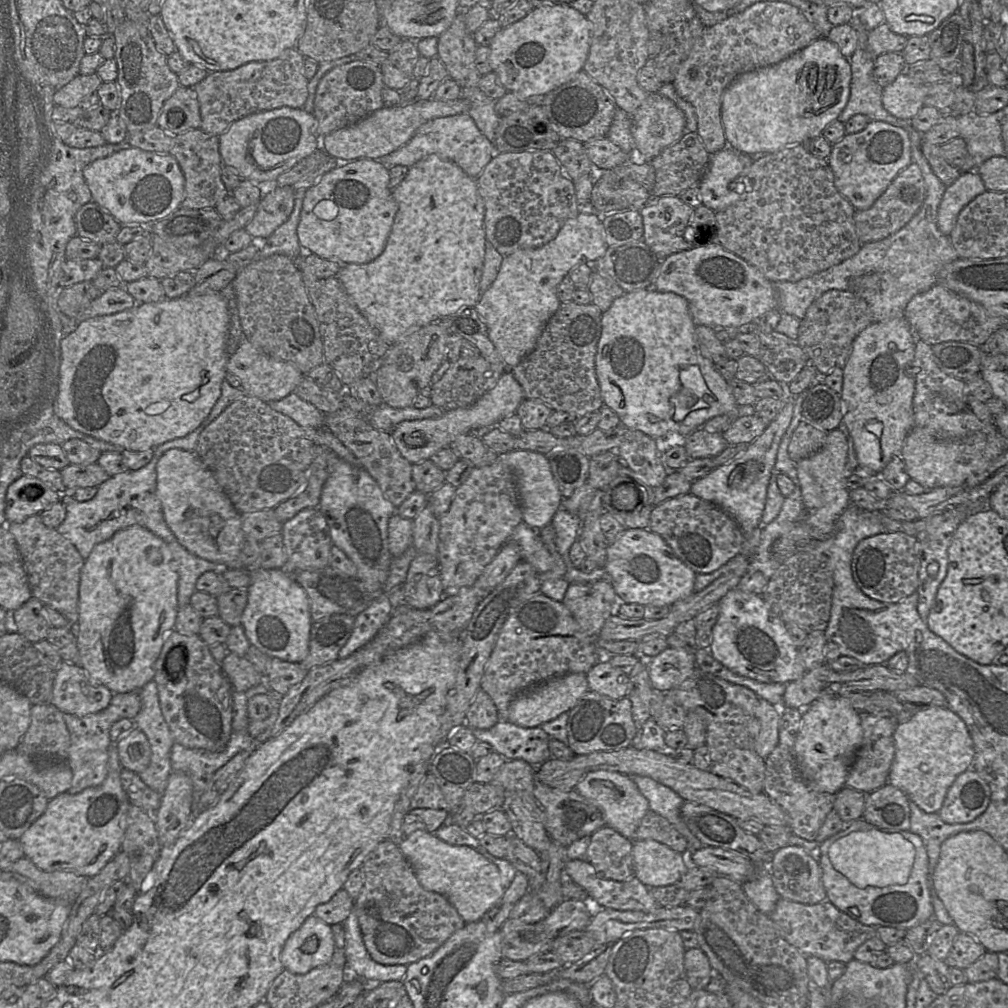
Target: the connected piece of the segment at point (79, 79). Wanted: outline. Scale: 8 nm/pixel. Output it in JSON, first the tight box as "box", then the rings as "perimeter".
{"box":[54,74,102,108],"perimeter":[[[97,74],[78,75],[54,95],[55,107],[72,108],[97,92],[102,80]]]}

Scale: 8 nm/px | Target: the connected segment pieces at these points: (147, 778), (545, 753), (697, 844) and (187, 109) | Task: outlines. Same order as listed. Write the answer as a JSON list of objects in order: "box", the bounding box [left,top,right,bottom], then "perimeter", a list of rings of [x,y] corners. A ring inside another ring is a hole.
[{"box":[132,679,175,794],"perimeter":[[[154,679],[138,690],[138,695],[141,708],[132,720],[134,728],[145,734],[151,748],[150,763],[138,776],[150,789],[163,794],[172,772],[170,754],[175,740],[161,712]]]},{"box":[471,721,551,767],"perimeter":[[[498,721],[489,729],[471,728],[478,741],[489,743],[506,760],[522,759],[538,767],[551,758],[548,734],[538,727],[521,727]]]},{"box":[628,775,702,856],"perimeter":[[[628,775],[649,802],[649,809],[665,817],[680,832],[688,843],[687,856],[702,847],[700,840],[692,834],[681,817],[681,807],[685,800],[671,788],[656,780],[640,775]]]},{"box":[157,86,200,136],"perimeter":[[[180,86],[170,98],[168,98],[160,112],[157,125],[172,136],[178,136],[194,129],[200,129],[200,106],[195,90],[191,87]],[[174,108],[179,108],[186,115],[186,120],[178,128],[168,123],[167,115]]]}]

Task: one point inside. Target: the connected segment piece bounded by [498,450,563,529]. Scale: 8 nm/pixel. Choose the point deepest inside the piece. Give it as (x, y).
(540, 496)

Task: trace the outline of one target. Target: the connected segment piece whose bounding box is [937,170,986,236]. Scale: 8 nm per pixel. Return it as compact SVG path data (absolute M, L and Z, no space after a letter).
M976 170L962 172L950 186L946 187L939 204L937 215L939 230L949 236L960 211L985 191L984 182Z

